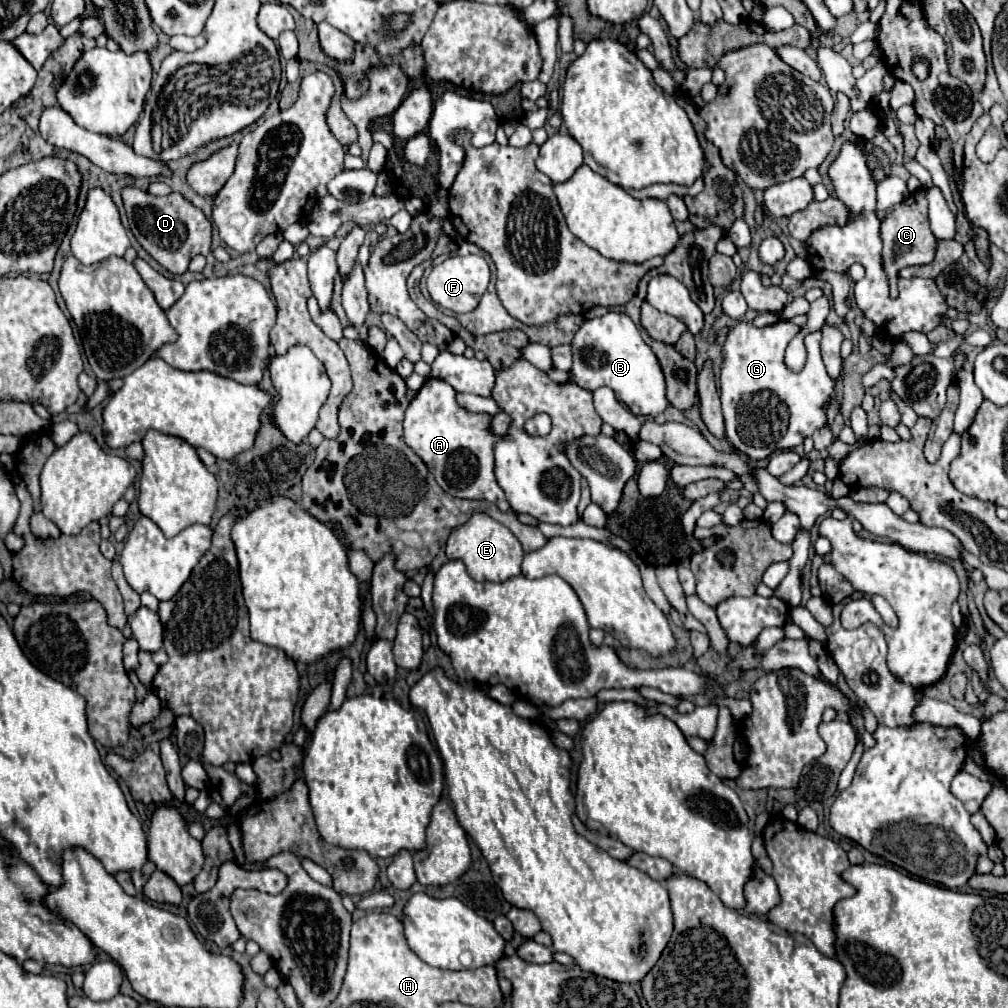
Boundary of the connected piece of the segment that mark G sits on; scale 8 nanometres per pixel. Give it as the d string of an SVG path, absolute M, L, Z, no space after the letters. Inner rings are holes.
M740 322L728 334L722 346L720 364L720 402L724 414L726 436L730 444L758 462L776 450L792 450L812 436L816 428L826 424L822 404L834 396L836 382L828 376L820 356L820 332L804 338L808 362L804 372L794 374L784 366L786 344L798 334L792 322L776 322L764 328L754 328L750 322Z

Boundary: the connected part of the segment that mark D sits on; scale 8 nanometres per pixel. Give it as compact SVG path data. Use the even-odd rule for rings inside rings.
M124 188L122 200L128 214L130 230L134 232L136 240L168 272L184 274L188 270L188 262L192 256L208 254L212 242L210 220L202 214L202 210L192 206L182 194L172 192L168 196L150 196L146 194L146 190Z

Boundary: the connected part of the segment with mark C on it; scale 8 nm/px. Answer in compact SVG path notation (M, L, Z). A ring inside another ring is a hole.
M918 190L914 194L910 194L902 204L898 204L890 216L882 222L880 226L880 238L882 238L882 264L884 264L884 272L890 284L890 296L896 298L898 296L898 272L904 266L910 264L928 264L934 258L934 250L936 250L936 238L932 236L930 230L930 222L928 222L928 202L924 198L924 190Z

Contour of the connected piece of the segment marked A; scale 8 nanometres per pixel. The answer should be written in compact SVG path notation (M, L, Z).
M430 378L406 410L404 440L424 460L444 492L464 500L486 500L506 512L510 510L510 506L492 470L492 448L500 436L490 432L490 420L490 414L470 414L462 406L458 406L454 398L454 388L446 382Z

